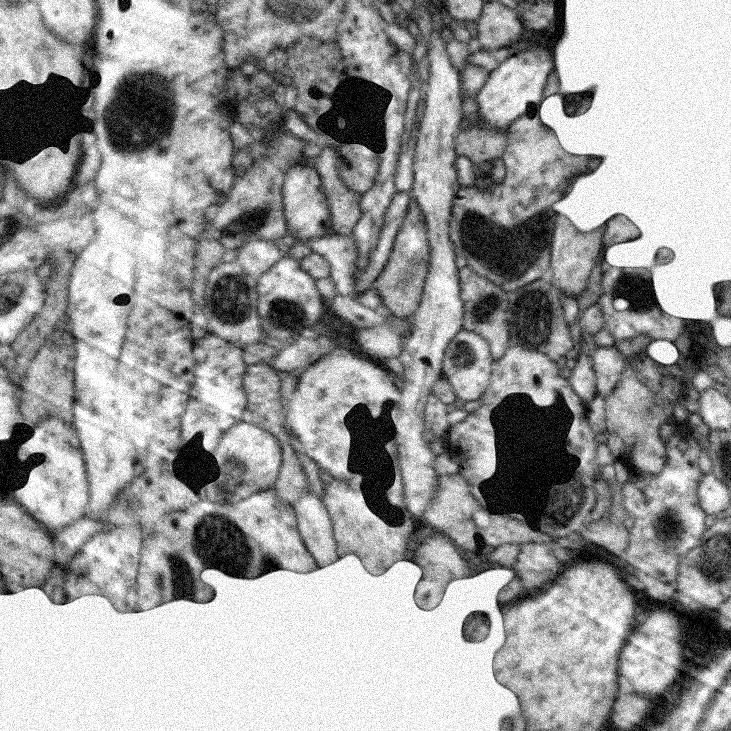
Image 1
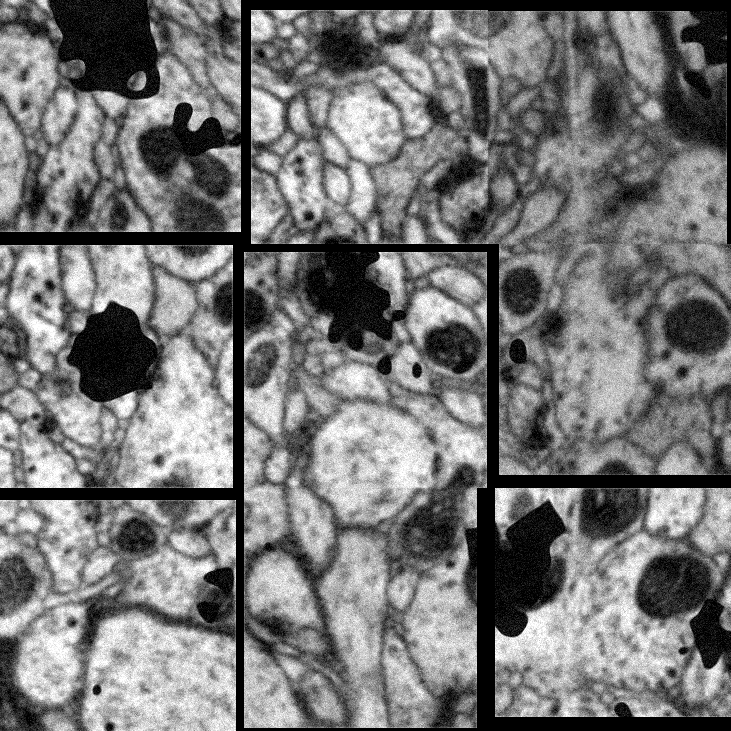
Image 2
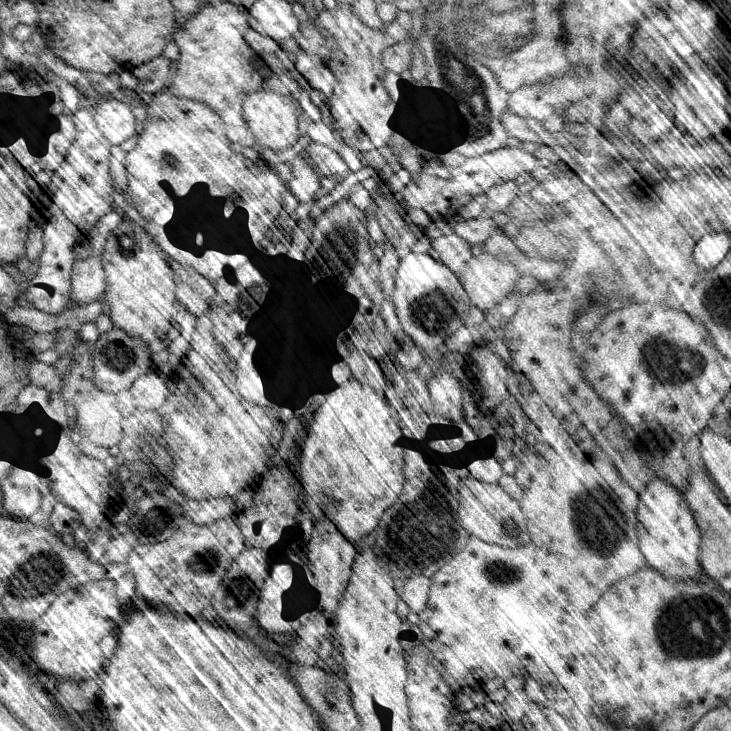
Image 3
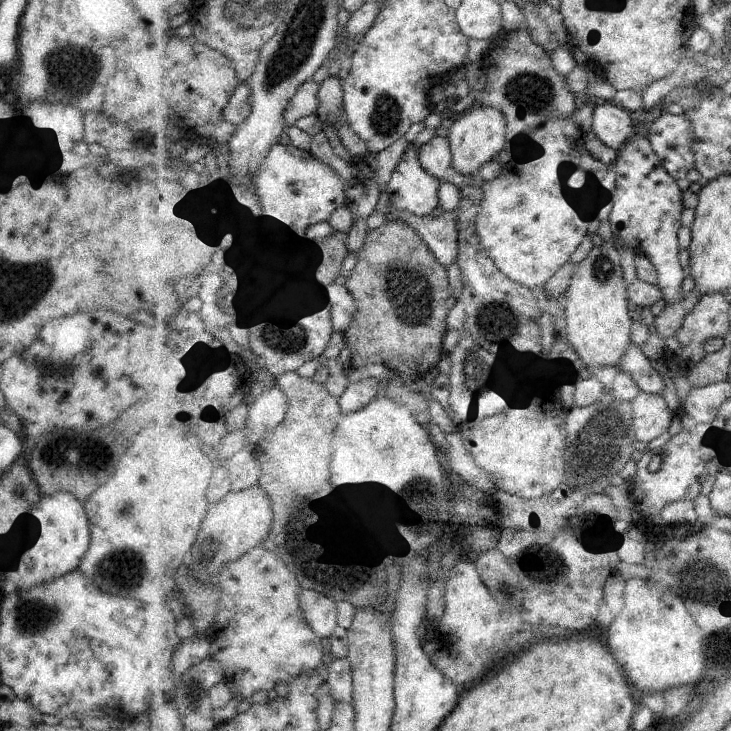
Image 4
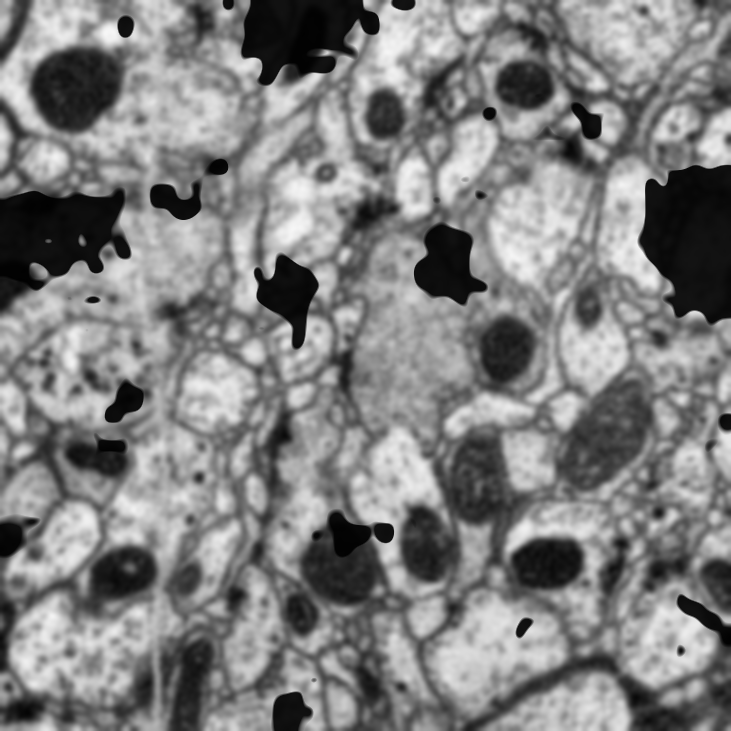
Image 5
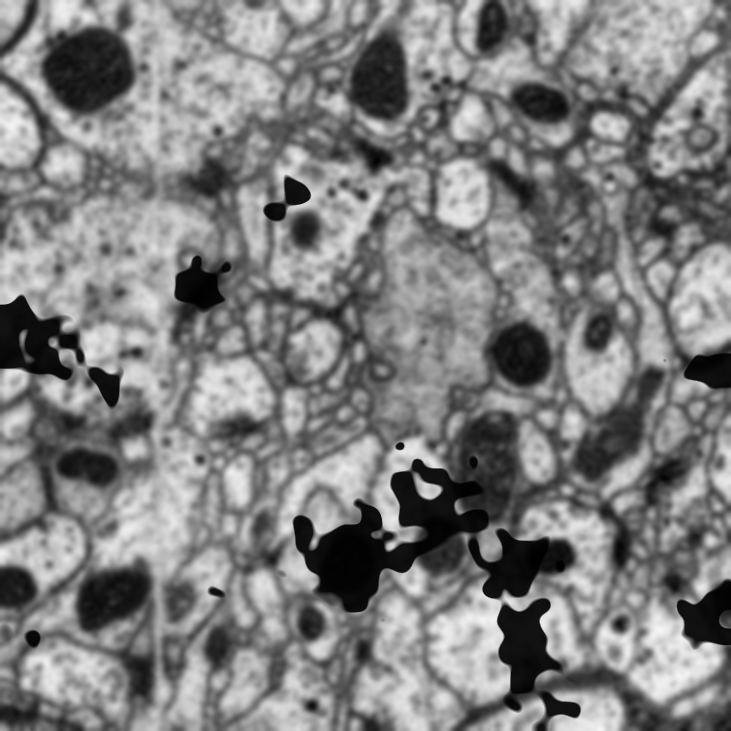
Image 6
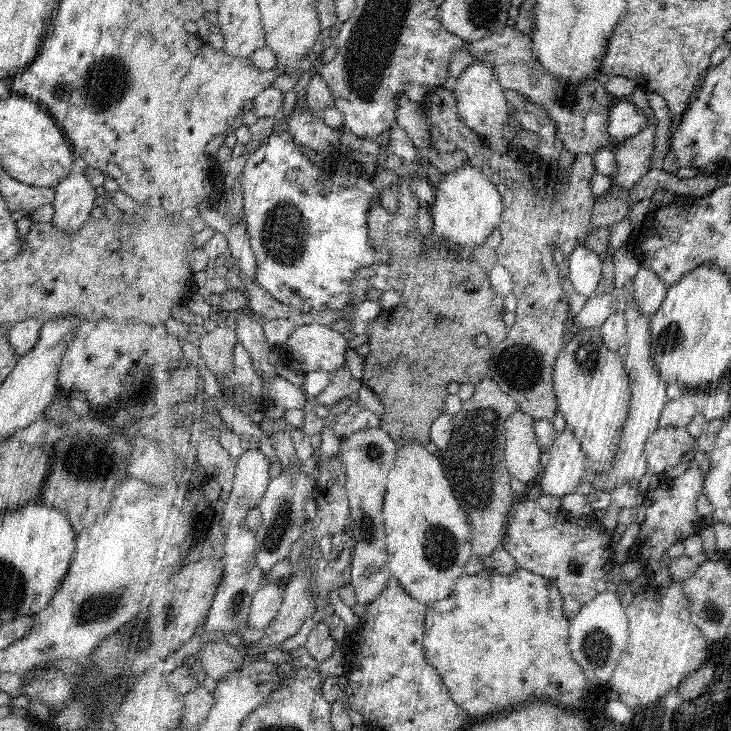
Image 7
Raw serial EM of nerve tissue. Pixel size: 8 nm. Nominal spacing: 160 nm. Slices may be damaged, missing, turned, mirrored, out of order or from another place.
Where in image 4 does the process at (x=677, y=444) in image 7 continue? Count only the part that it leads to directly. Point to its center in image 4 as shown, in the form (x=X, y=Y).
(x=652, y=418)

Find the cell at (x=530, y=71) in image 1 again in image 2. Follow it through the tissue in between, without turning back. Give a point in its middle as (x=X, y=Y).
(x=258, y=115)

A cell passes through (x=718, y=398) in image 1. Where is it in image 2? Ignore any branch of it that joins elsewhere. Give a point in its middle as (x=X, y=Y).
(x=3, y=431)

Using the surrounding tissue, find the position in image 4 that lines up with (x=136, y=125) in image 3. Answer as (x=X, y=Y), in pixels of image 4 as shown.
(x=595, y=130)

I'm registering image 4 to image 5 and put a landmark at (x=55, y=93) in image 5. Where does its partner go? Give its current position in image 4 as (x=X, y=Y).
(x=60, y=77)

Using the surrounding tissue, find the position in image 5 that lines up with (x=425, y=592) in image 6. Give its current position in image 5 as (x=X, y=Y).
(x=421, y=609)

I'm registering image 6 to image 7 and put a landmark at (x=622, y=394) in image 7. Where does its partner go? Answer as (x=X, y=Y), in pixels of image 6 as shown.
(x=629, y=386)

